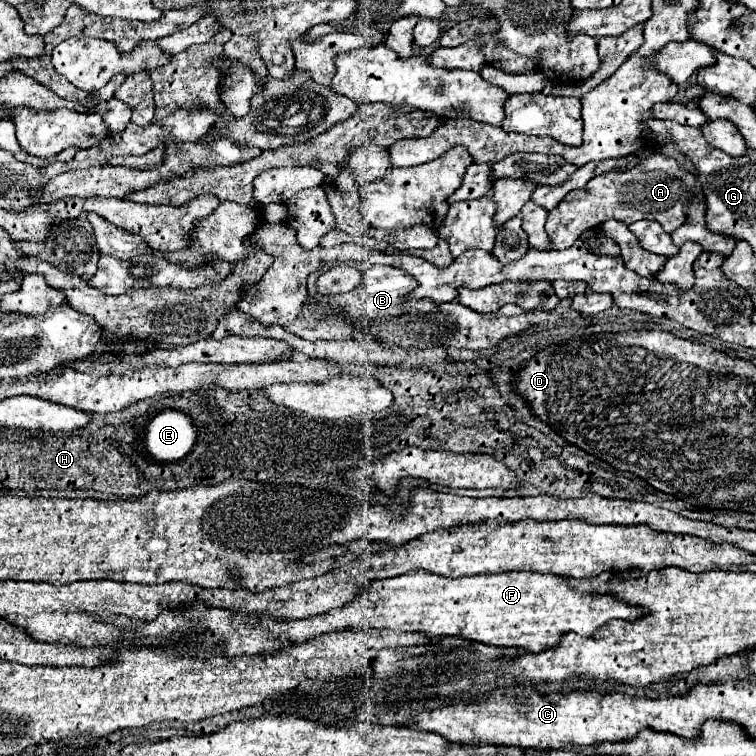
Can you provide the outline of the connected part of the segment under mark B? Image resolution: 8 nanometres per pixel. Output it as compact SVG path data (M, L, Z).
M370 266L356 290L348 294L336 294L336 296L322 296L316 290L318 276L330 269L323 267L312 273L307 278L307 290L310 298L316 302L324 302L330 306L344 306L350 314L350 318L358 320L358 326L364 328L368 334L372 334L376 340L384 342L386 346L402 346L402 348L436 348L436 346L454 346L454 348L470 348L470 350L482 350L490 348L496 342L500 342L508 334L518 334L526 330L532 324L540 324L544 320L556 320L562 316L576 316L576 312L570 308L570 298L564 298L554 310L536 310L526 312L516 304L506 304L500 310L492 314L480 314L472 308L450 302L436 306L434 302L406 302L404 296L410 294L416 288L416 280L408 278L400 268L392 266Z

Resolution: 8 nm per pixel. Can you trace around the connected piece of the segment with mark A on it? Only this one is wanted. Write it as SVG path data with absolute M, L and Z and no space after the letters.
M662 152L648 156L644 162L636 164L630 170L604 172L592 178L584 188L568 192L566 198L548 212L546 232L552 240L552 248L570 248L584 230L596 228L610 218L620 220L628 226L638 220L656 220L662 224L664 232L672 234L676 230L676 224L684 222L684 208L692 200L692 182L696 182L696 176L684 172L674 158Z

